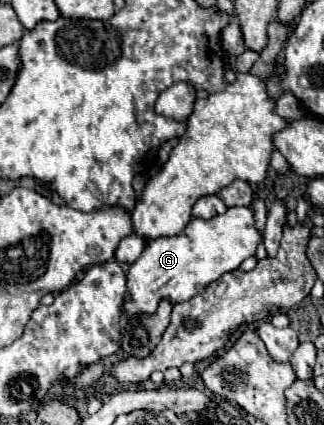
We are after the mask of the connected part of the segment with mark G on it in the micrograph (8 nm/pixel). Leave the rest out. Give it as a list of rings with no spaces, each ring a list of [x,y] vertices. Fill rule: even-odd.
[[[233,206],[211,220],[193,218],[181,234],[151,240],[139,260],[131,264],[123,310],[131,316],[153,314],[163,298],[171,298],[173,304],[193,298],[225,272],[237,270],[245,258],[255,254],[261,240],[263,234],[255,228],[255,216],[249,206]]]

